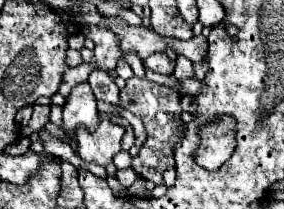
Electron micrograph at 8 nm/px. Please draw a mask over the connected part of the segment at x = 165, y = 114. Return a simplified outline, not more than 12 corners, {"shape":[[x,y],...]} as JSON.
{"shape":[[130,78],[120,104],[140,116],[146,140],[132,168],[156,186],[184,138],[180,94]]}

